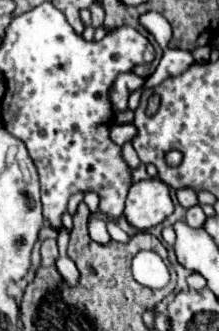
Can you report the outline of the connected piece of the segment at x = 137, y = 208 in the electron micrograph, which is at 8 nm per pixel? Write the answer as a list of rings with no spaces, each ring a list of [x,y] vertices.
[[[159,178],[135,182],[129,188],[125,202],[125,218],[137,230],[149,230],[173,214],[171,190]]]

